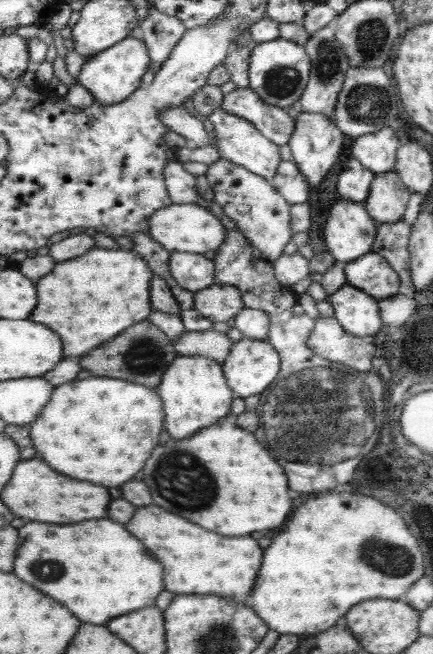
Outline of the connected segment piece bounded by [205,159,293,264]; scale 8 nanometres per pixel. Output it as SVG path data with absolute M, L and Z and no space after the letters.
M220 159L210 164L205 175L214 191L213 200L222 207L228 218L234 220L238 232L246 238L250 246L261 252L264 262L271 264L276 262L282 256L282 250L286 248L286 244L290 242L293 235L290 228L291 205L268 180L228 160Z

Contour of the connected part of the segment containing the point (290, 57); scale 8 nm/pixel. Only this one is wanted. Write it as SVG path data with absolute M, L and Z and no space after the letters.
M282 37L256 43L249 56L249 88L268 104L285 108L297 105L310 76L311 62L303 45Z

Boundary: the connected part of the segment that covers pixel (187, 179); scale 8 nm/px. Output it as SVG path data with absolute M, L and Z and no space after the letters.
M178 160L169 162L164 168L163 176L169 200L172 200L173 204L198 203L201 197L196 186L196 176L186 172L183 163Z

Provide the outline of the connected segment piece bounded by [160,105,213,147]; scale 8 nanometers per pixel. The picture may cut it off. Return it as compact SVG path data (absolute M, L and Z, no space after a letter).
M184 106L166 108L160 114L162 123L173 132L181 134L194 147L204 147L213 144L213 136L208 123L204 123Z

